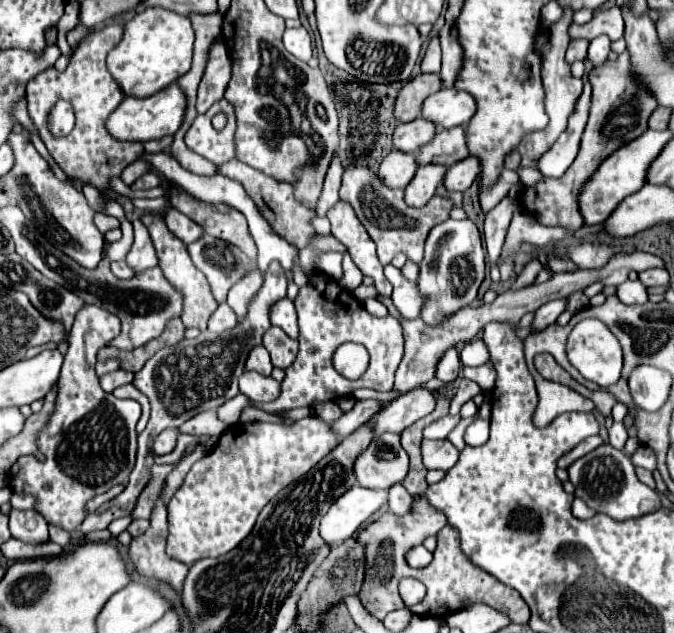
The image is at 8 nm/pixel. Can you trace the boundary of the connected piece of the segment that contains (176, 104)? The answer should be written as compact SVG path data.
M172 83L166 89L150 95L150 97L144 97L144 99L124 97L124 101L108 117L106 131L110 133L110 137L114 137L118 141L146 143L146 141L162 139L162 137L174 135L178 131L178 127L182 125L182 119L184 119L184 109L186 109L186 95L182 93L182 89L176 83Z

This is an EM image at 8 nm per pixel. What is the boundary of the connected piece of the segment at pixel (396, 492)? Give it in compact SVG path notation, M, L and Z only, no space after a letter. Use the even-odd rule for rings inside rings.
M396 483L388 489L388 507L390 507L390 511L394 511L396 515L404 515L406 511L410 511L410 505L412 505L412 497L400 483Z

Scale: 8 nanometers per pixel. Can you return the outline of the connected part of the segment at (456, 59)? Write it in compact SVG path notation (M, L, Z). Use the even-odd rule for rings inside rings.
M446 21L440 31L440 43L442 43L442 89L448 89L454 85L454 77L462 69L462 47L458 45L456 25L452 21Z

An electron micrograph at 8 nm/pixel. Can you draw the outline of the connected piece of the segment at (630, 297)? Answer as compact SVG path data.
M626 281L626 297L618 297L626 305L642 305L648 301L648 291L640 281Z

